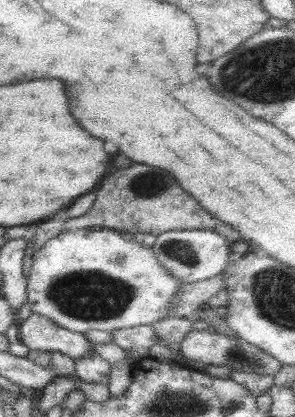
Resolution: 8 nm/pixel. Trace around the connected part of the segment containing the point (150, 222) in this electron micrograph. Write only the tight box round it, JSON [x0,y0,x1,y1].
[25,164,240,252]

